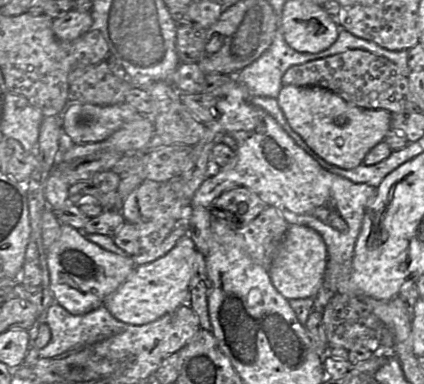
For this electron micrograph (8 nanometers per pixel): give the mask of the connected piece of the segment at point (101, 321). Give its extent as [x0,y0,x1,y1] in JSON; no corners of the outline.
[39,302,128,358]

